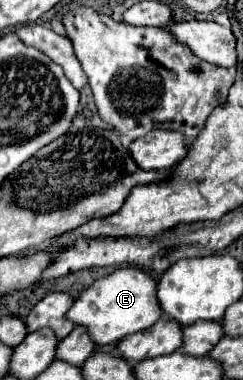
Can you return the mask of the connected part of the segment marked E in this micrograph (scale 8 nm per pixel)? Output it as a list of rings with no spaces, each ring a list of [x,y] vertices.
[[[117,268],[109,276],[103,276],[93,282],[81,296],[77,296],[67,312],[67,318],[79,326],[87,326],[89,336],[97,346],[113,344],[129,334],[151,328],[159,320],[161,312],[159,302],[155,300],[155,284],[157,280],[141,268]]]

